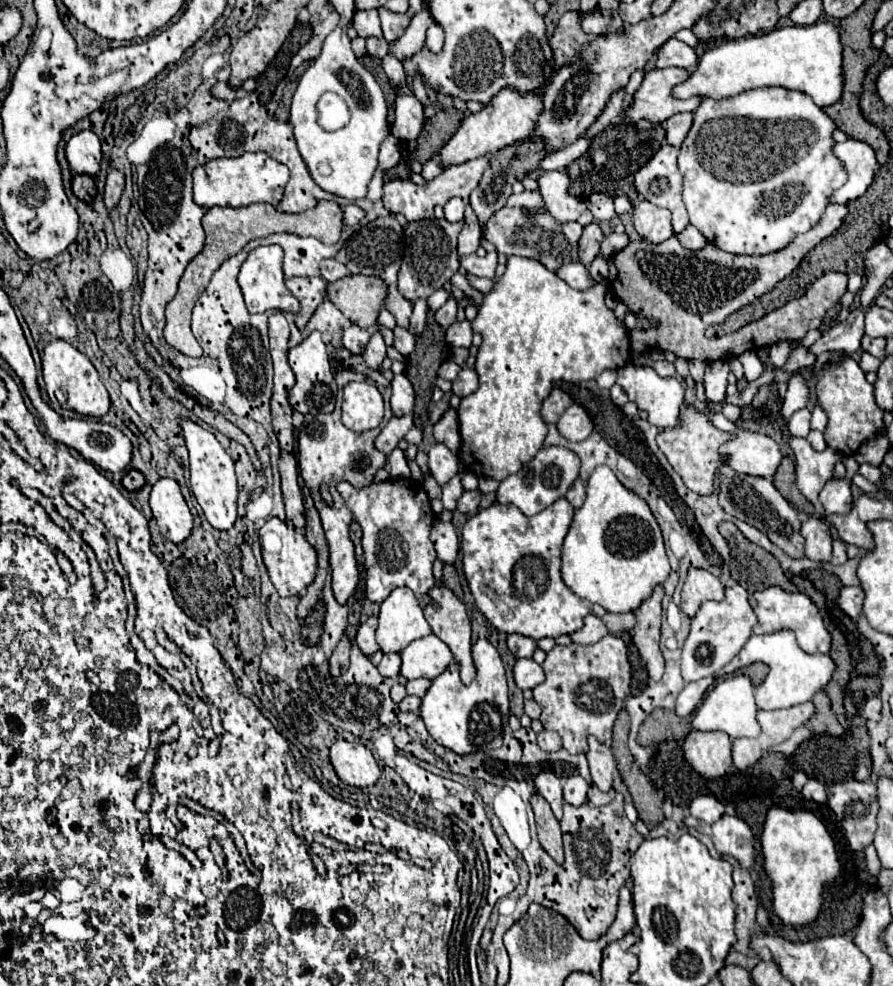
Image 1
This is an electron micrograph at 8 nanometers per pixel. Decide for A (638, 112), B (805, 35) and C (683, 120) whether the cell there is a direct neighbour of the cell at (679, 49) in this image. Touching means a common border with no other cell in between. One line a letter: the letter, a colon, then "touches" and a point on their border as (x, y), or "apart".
A: touches (674, 66)
B: touches (697, 63)
C: apart

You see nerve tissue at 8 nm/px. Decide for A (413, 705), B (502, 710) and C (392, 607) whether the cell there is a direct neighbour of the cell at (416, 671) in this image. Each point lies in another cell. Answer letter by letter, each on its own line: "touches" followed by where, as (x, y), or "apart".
A: apart
B: touches (444, 670)
C: touches (414, 640)

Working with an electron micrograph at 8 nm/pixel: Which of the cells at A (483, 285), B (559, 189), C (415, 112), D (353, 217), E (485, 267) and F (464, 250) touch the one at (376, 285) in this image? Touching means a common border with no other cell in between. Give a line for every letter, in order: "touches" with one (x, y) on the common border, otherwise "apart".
A: apart
B: apart
C: apart
D: apart
E: apart
F: apart

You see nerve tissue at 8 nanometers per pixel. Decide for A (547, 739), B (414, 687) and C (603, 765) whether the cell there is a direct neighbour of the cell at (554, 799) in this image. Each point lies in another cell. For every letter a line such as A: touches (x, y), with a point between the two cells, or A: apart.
A: apart
B: apart
C: apart

